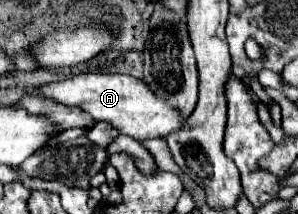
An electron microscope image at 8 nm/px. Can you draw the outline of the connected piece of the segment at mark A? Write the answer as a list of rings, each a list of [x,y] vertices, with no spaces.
[[[83,72],[75,74],[67,80],[59,82],[49,82],[35,92],[45,98],[53,100],[63,106],[75,106],[81,108],[85,114],[89,114],[95,122],[109,122],[113,128],[117,128],[121,134],[133,136],[135,140],[145,140],[145,138],[157,138],[157,136],[167,136],[179,128],[183,128],[185,122],[181,122],[179,112],[165,102],[159,102],[155,94],[147,88],[145,82],[133,76],[125,74],[95,74],[95,72]]]

